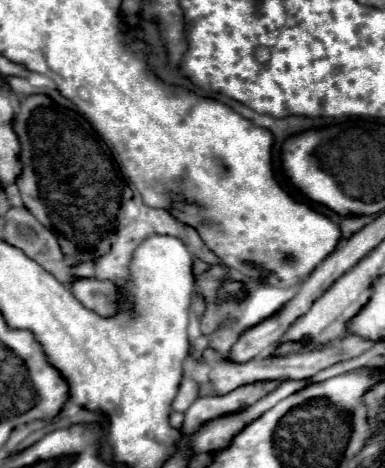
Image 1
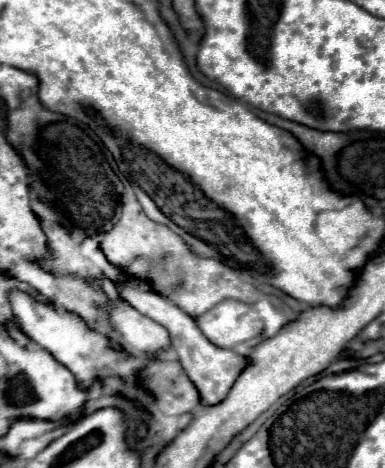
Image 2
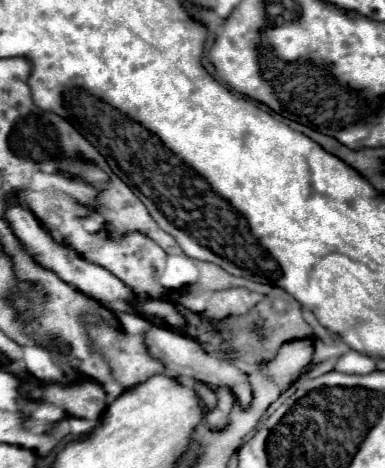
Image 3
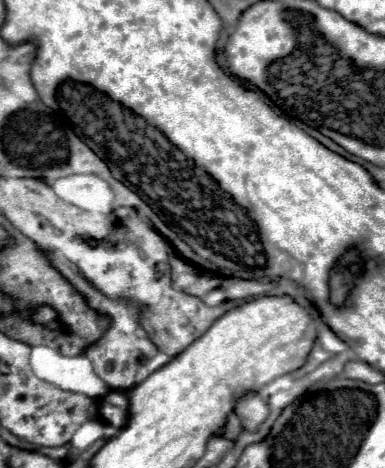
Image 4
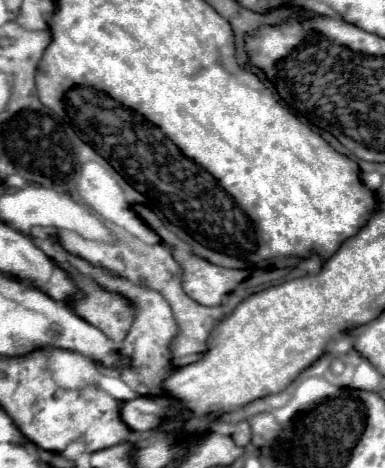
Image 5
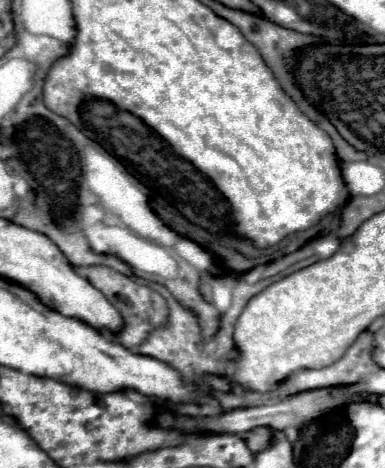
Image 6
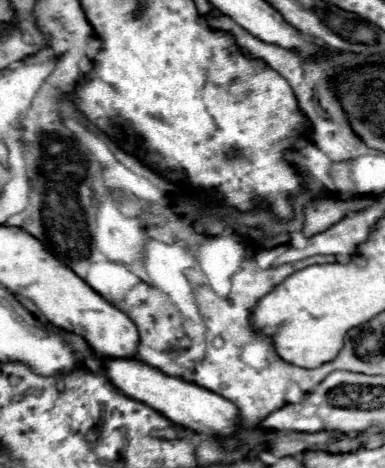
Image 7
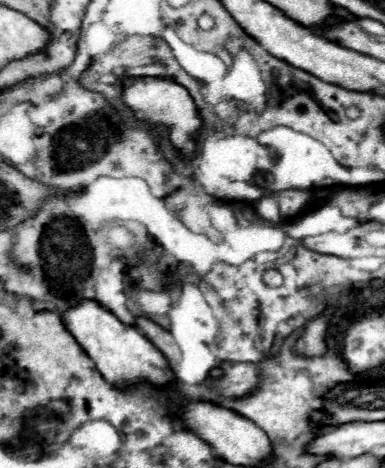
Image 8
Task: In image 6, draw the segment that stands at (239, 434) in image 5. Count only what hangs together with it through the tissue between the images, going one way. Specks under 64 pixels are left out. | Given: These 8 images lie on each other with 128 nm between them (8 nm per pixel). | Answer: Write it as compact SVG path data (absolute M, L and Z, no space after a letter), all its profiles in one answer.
M252 428L248 432L244 432L244 442L248 444L248 448L252 448L252 452L260 452L260 448L264 448L264 444L268 444L268 436L272 436L272 432L268 428Z

